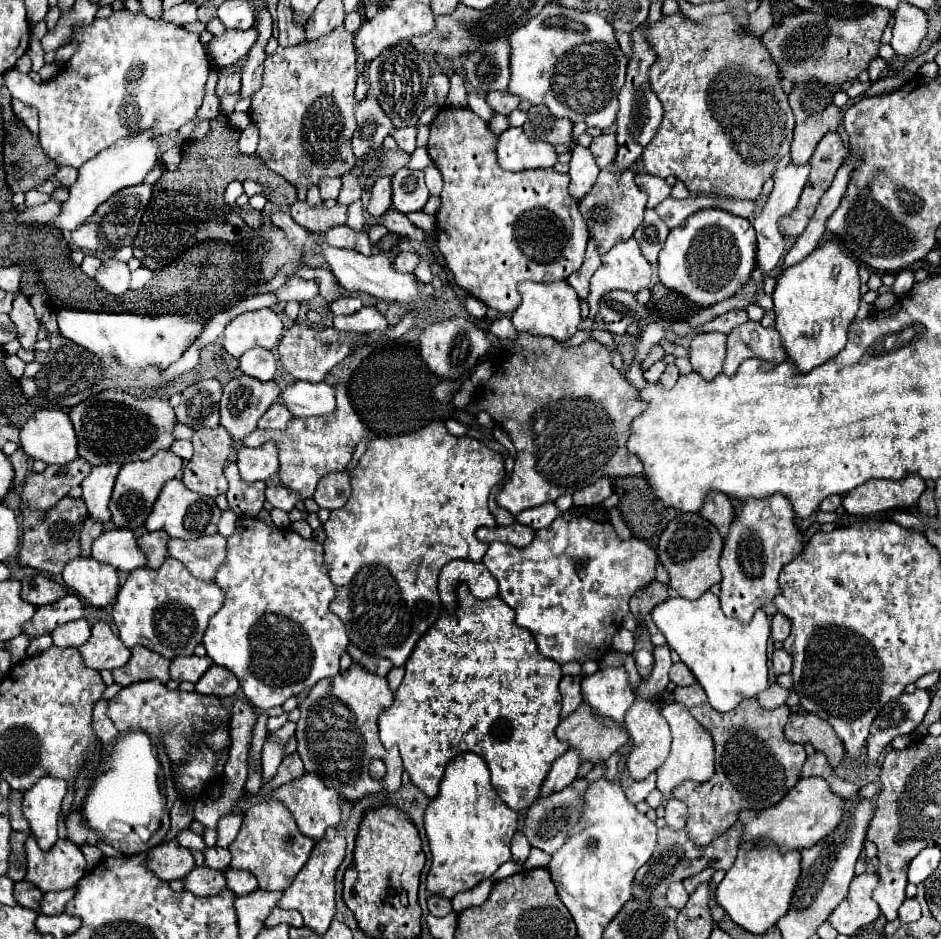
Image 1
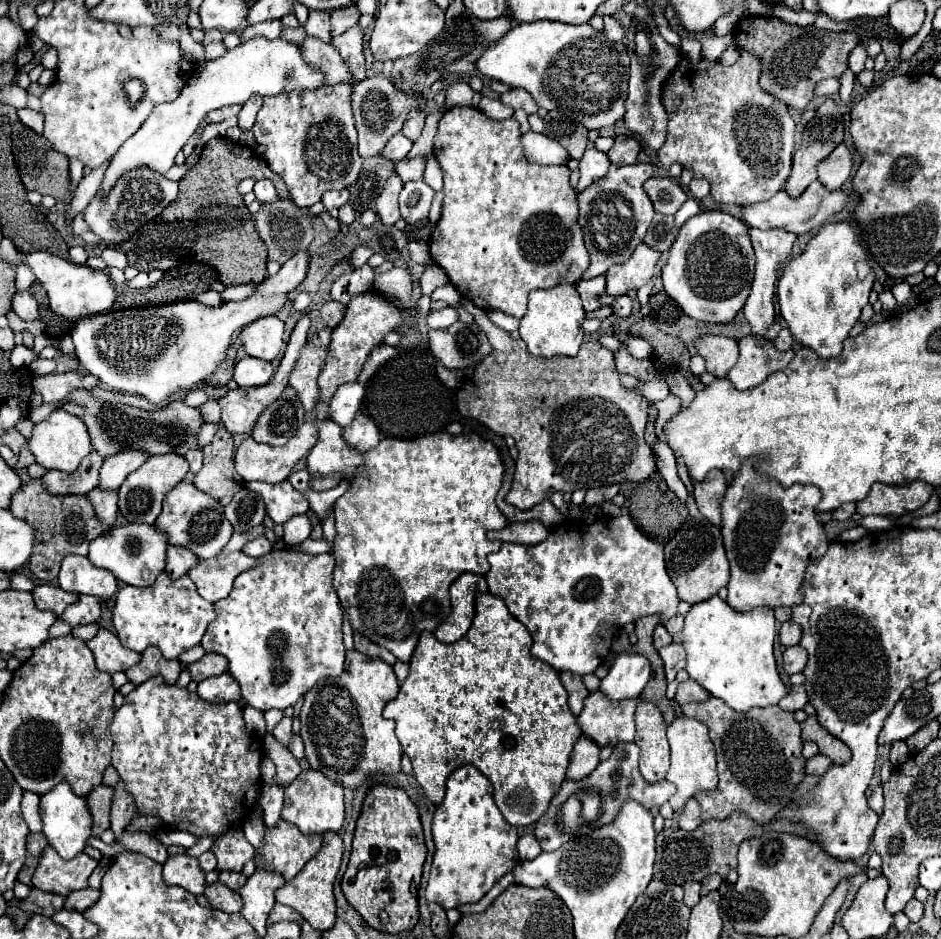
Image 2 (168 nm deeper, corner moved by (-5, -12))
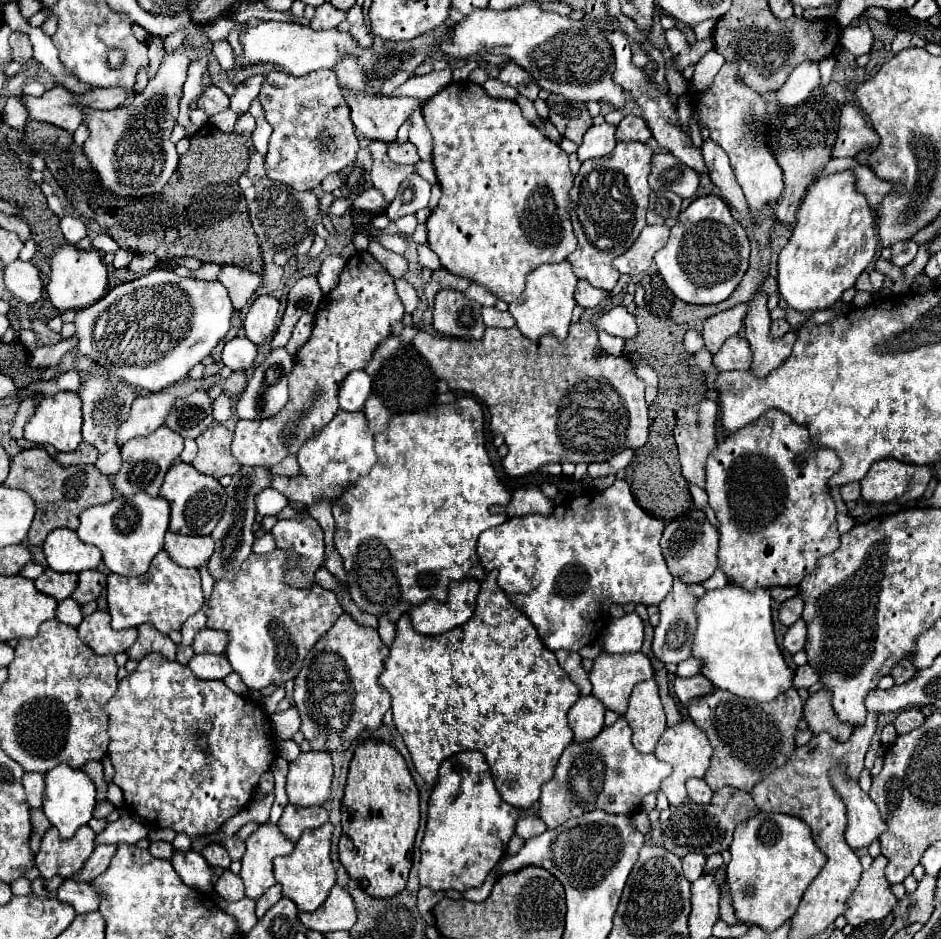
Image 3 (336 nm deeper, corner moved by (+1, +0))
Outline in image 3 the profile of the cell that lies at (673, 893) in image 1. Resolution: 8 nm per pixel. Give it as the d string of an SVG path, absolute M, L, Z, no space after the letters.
M691 852L687 856L683 856L683 874L689 882L695 882L701 874L703 874L703 866L705 866L705 856Z

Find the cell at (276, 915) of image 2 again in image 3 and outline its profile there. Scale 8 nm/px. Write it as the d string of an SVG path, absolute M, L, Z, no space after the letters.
M281 884L271 886L271 888L257 900L257 918L261 918L281 896L283 896L283 894L281 894Z

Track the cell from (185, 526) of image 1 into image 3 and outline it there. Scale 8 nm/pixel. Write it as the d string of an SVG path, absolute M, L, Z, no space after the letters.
M175 462L163 480L161 496L169 500L171 504L171 520L169 530L179 534L191 534L191 536L207 536L213 532L217 522L223 518L225 510L225 488L219 484L219 480L197 472L187 462Z

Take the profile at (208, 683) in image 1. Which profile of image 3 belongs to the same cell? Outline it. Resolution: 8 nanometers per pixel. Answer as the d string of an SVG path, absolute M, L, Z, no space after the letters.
M193 654L187 664L197 678L207 680L223 680L227 674L233 672L225 654Z

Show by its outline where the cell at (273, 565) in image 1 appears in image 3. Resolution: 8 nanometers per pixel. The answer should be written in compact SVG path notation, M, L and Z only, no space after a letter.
M273 550L269 554L251 554L241 566L237 578L233 582L223 582L223 580L217 582L209 598L207 628L225 630L229 634L225 656L233 666L233 670L241 676L245 686L251 690L261 690L269 684L283 684L295 678L301 670L303 658L309 654L309 650L317 644L317 640L335 624L335 620L343 612L335 592L331 590L325 590L321 586L311 586L311 588L287 586L283 582L283 576L287 570L285 558L287 554L281 554L281 550Z

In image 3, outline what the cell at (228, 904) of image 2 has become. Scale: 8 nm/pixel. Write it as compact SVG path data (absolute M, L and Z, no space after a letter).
M227 870L215 884L215 892L225 900L225 902L237 902L245 896L245 890L243 890L243 882L241 882L241 876L233 874L231 870Z

